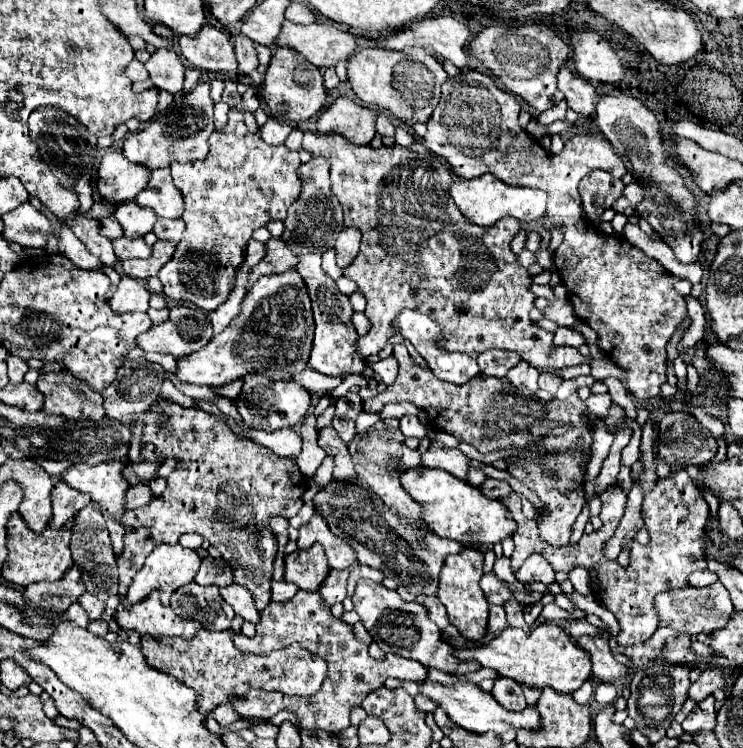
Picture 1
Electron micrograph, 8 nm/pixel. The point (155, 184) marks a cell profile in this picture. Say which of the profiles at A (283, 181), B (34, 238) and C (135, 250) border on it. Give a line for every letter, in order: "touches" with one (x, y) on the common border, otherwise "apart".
A: touches (177, 190)
B: apart
C: apart

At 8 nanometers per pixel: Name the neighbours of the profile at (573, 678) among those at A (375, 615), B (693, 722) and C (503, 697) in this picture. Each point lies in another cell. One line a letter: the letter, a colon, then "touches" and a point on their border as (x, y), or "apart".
A: touches (462, 660)
B: apart
C: touches (512, 679)

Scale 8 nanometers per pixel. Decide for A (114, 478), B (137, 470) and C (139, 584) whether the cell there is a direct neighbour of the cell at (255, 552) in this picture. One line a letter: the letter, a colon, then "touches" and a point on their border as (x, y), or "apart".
A: touches (123, 533)
B: touches (153, 451)
C: touches (144, 562)

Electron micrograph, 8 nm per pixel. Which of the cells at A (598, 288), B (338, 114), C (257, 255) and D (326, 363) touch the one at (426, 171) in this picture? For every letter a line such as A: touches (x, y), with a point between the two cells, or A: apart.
A: touches (443, 162)
B: touches (343, 138)
C: apart
D: touches (357, 348)

